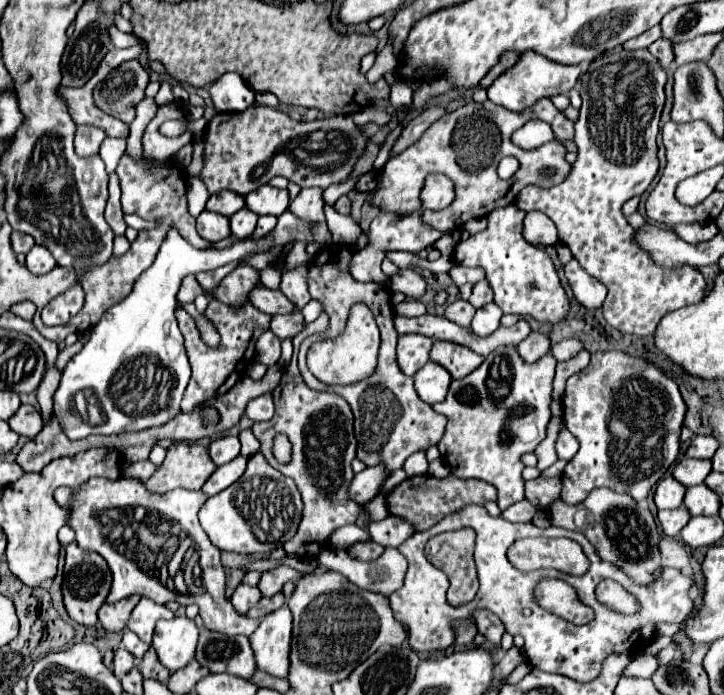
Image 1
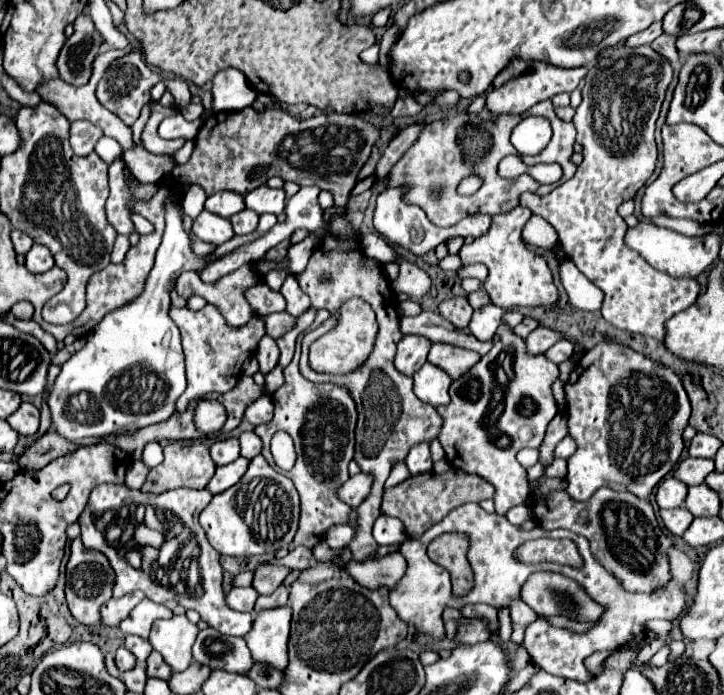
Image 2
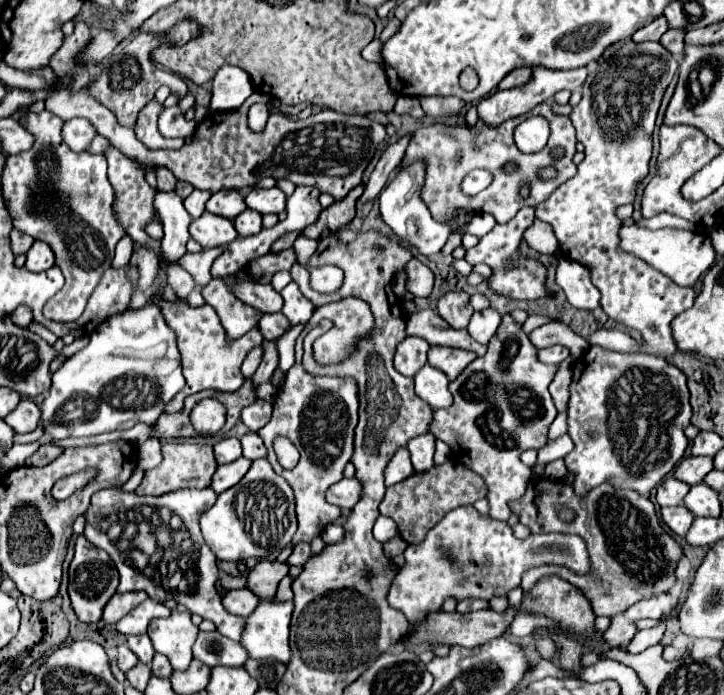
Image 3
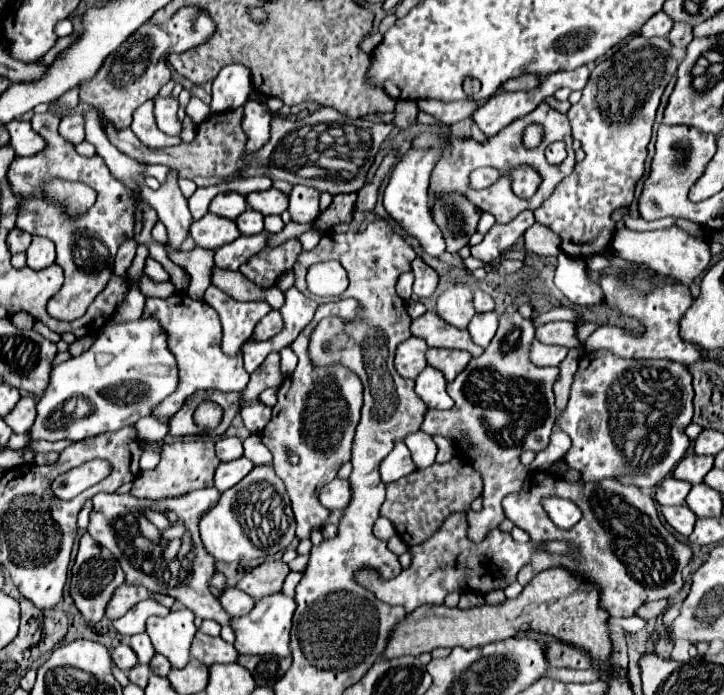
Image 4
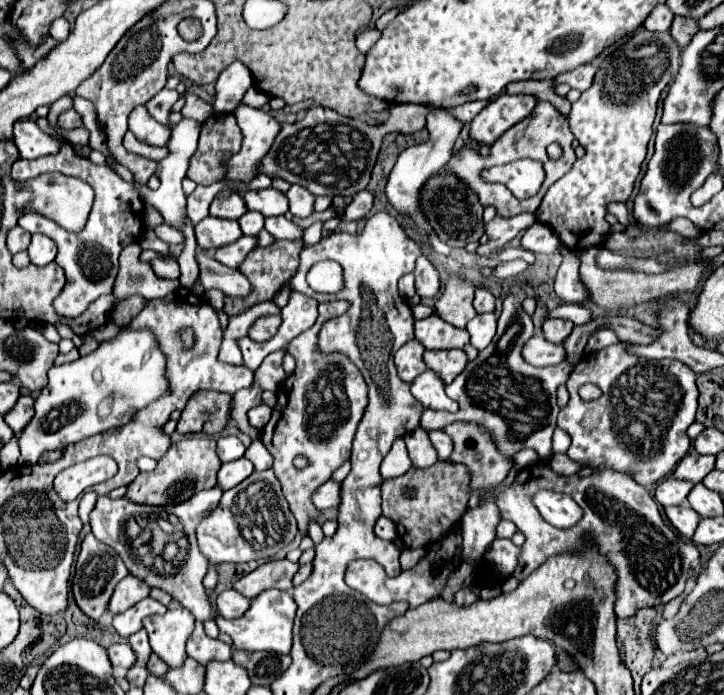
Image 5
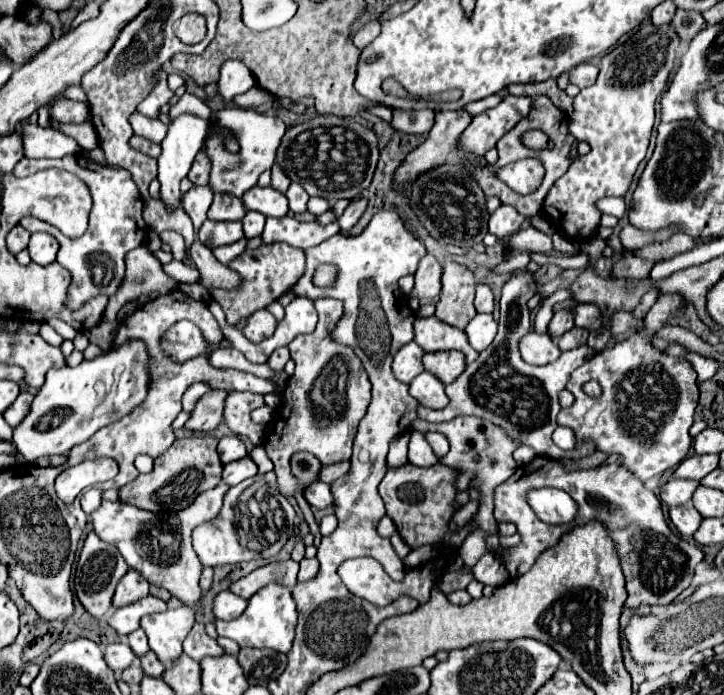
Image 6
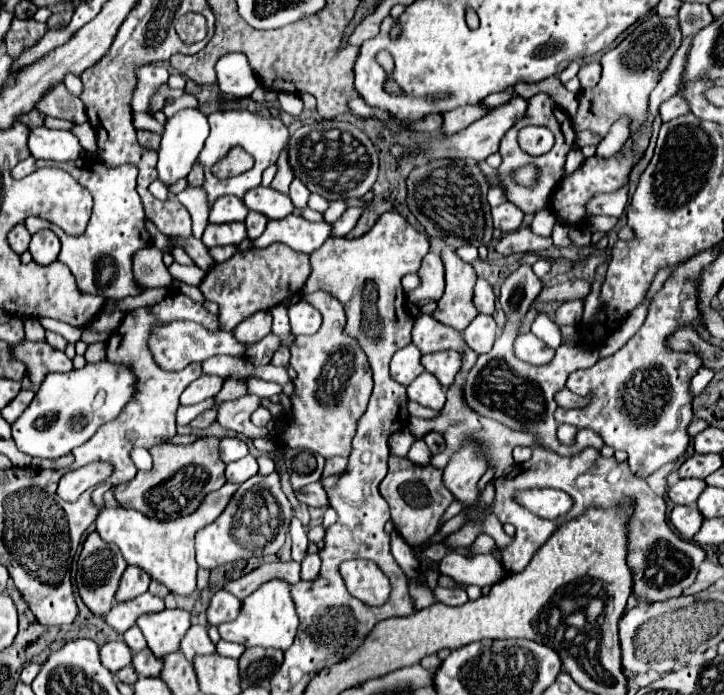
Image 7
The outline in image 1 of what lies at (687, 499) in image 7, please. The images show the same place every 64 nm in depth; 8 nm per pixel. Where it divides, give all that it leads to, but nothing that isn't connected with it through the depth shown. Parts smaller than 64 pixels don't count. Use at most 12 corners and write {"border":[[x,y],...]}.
{"border":[[664,476],[654,492],[658,508],[680,508],[684,484]]}

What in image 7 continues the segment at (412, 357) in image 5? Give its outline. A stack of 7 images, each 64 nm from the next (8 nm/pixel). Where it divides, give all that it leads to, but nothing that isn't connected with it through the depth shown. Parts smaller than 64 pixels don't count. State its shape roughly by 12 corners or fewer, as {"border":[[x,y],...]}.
{"border":[[414,344],[398,350],[390,376],[408,386],[424,372]]}

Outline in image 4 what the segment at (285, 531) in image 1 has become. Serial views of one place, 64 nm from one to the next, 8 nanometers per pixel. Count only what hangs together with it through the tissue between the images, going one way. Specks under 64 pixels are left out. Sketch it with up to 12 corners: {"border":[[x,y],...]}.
{"border":[[272,466],[226,490],[200,538],[222,562],[268,558],[296,520]]}

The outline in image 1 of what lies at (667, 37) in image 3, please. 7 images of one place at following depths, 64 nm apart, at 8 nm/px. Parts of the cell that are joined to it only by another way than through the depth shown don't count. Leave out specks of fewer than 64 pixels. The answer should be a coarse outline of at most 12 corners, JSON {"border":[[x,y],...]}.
{"border":[[656,40],[648,50],[660,60],[662,68],[674,62],[672,42]]}

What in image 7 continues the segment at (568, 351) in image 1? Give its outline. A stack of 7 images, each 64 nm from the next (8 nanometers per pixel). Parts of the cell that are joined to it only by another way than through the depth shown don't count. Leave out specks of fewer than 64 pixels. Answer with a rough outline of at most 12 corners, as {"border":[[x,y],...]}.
{"border":[[532,332],[514,340],[514,354],[528,364],[548,364],[554,356]]}

